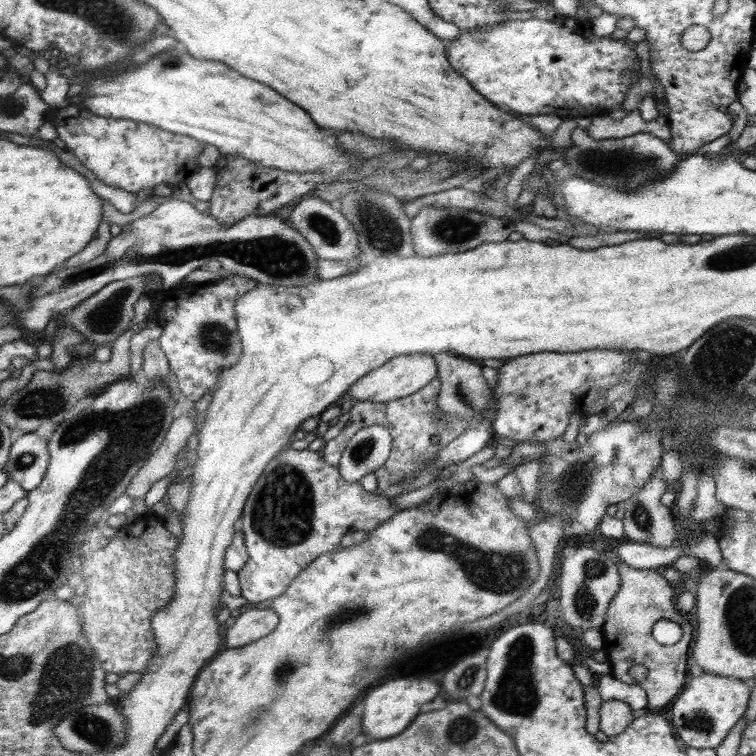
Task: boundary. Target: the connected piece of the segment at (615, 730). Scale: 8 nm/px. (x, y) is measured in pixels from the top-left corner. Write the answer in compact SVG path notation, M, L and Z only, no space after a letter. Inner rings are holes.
M620 700L602 701L600 707L600 736L616 736L632 724L633 716L630 705Z

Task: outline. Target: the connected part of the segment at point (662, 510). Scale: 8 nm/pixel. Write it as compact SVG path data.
M652 476L634 496L626 500L626 511L622 522L624 534L629 542L651 544L662 548L677 546L678 539L674 529L674 517L670 509L660 503L660 497L667 490L670 488L668 488L666 479Z

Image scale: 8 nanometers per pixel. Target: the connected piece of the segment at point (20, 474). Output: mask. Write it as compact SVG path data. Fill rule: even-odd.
M36 431L27 432L12 444L7 465L2 471L29 493L42 482L49 460L45 438L40 438Z

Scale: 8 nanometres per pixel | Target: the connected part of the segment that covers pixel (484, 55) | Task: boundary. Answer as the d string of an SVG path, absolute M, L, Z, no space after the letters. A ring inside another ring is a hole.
M557 16L553 20L541 19L518 19L505 20L494 26L484 26L480 29L462 30L456 40L451 41L450 47L447 48L447 59L450 64L472 85L472 88L479 92L484 99L496 106L506 106L510 110L516 112L518 116L528 114L530 116L557 114L563 119L570 119L576 116L586 116L588 114L596 114L602 112L611 112L612 110L621 110L622 103L626 99L630 84L630 72L634 68L635 56L637 56L634 47L626 39L613 39L611 36L602 37L596 36L592 32L592 27L589 22L579 20L577 17Z

